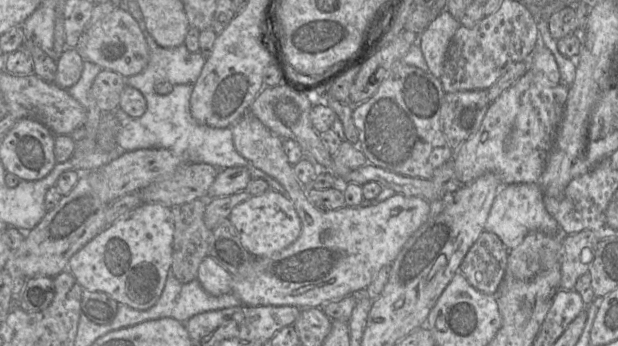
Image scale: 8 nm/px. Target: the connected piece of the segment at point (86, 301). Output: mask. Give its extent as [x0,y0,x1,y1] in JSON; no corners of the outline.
[81,289,119,324]

